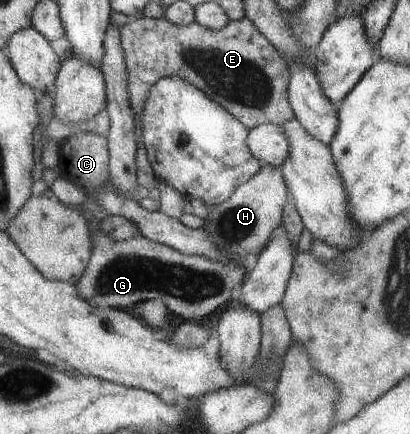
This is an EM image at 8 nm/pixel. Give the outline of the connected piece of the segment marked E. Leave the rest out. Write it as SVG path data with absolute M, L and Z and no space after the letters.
M138 17L126 23L122 28L122 48L126 57L129 74L131 108L133 112L142 115L150 90L160 78L178 76L186 82L204 90L210 98L221 103L240 122L245 123L250 130L258 125L280 125L282 122L294 118L293 109L288 101L289 67L285 65L282 54L261 34L261 31L244 17L242 20L231 20L224 28L212 30L194 21L188 26L178 26L165 17L145 18Z

